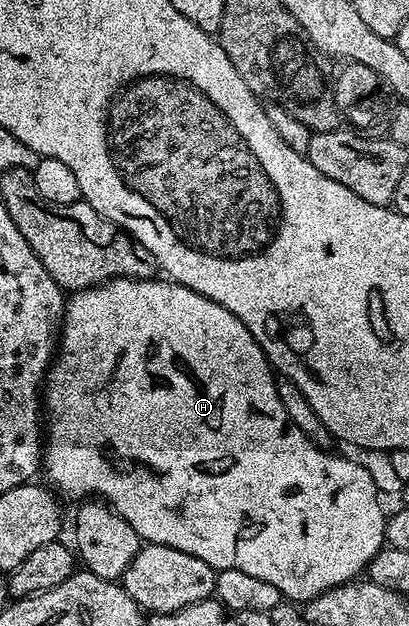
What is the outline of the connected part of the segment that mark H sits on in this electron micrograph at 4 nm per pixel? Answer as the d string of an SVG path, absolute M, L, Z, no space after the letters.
M160 277L151 278L113 278L110 282L102 282L99 286L92 286L86 290L78 290L68 295L65 304L65 317L61 319L61 329L59 331L59 349L56 351L55 357L49 367L49 373L43 383L43 478L50 487L62 499L77 498L76 500L97 499L119 512L119 516L123 516L123 520L127 520L127 524L131 524L131 528L135 528L135 532L141 537L142 543L150 546L166 546L167 548L179 548L179 552L187 552L187 556L195 556L199 560L203 560L203 564L207 564L211 569L218 570L238 570L239 572L247 572L251 576L256 576L259 580L267 580L267 584L275 584L275 588L279 588L282 599L298 604L310 602L315 596L319 596L328 590L334 590L336 586L342 586L345 582L352 582L358 577L360 572L368 571L369 562L382 550L386 545L385 541L385 524L387 521L387 510L381 507L382 499L379 497L378 490L371 475L367 472L367 468L362 466L360 461L352 462L349 458L340 458L337 454L328 454L325 448L318 443L313 442L301 429L291 420L291 416L287 416L287 408L283 408L283 400L279 400L279 392L277 391L278 379L275 377L275 371L269 364L269 357L263 352L263 348L255 340L255 336L251 336L251 332L247 332L247 328L243 324L243 320L239 320L239 316L235 316L231 312L227 312L227 308L223 308L219 304L215 304L215 300L207 300L207 296L203 296L199 292L195 292L186 286L180 286L178 282L172 280L164 280L160 282Z

